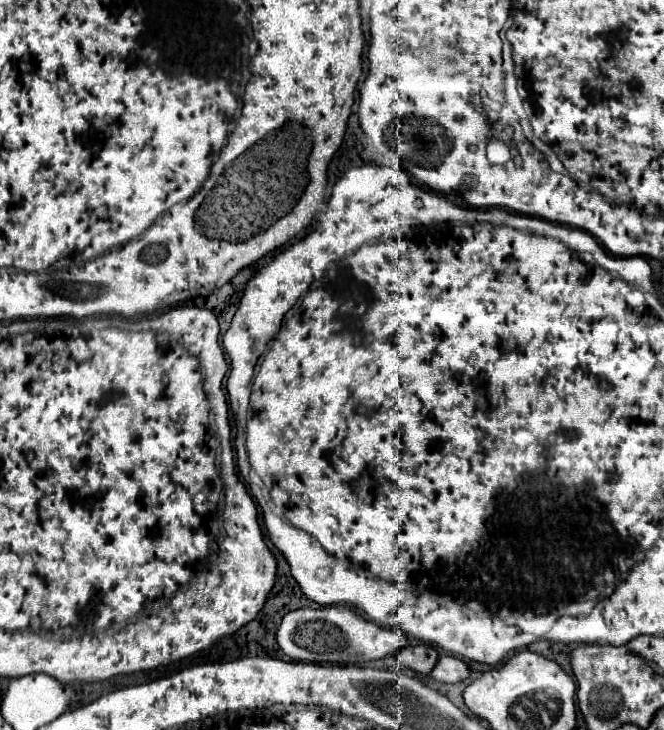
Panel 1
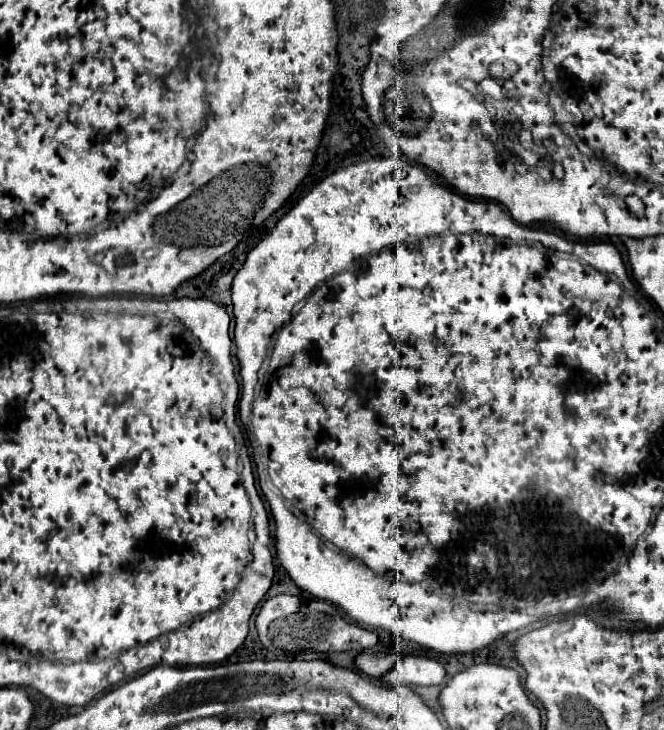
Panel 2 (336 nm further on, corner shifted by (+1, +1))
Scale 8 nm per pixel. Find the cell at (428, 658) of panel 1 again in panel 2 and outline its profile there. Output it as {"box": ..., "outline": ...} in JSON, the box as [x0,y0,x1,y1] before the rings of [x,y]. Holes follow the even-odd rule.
{"box":[356,652,400,676],"outline":[[[364,652],[356,656],[356,666],[366,672],[368,676],[384,676],[386,672],[390,672],[396,662],[400,660],[398,654],[382,654],[382,652]]]}

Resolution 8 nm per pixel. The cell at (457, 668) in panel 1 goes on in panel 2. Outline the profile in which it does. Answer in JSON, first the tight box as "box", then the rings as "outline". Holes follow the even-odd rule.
{"box":[384,656,446,686],"outline":[[[404,656],[396,664],[396,668],[392,668],[384,676],[384,680],[400,686],[412,686],[412,684],[432,686],[432,684],[442,684],[444,676],[446,676],[446,670],[436,660],[430,660],[424,656]]]}

